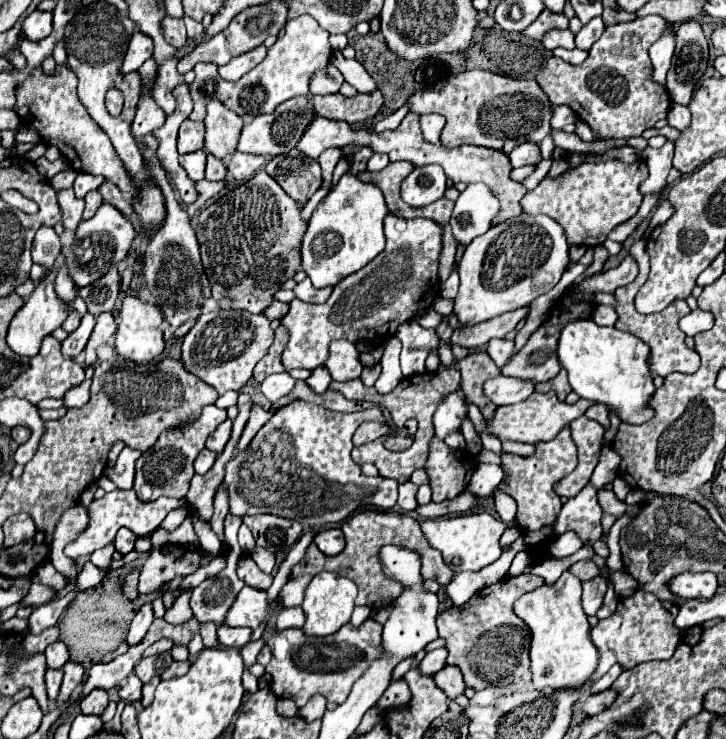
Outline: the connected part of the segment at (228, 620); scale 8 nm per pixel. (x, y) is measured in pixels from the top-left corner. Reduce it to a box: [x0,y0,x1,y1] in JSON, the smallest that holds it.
[223,587,271,629]

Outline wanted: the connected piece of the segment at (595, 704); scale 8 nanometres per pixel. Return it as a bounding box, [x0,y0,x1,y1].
[583,689,617,715]

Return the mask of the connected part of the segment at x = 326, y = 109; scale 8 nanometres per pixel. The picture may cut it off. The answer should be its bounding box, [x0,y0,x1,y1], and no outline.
[313,89,383,121]

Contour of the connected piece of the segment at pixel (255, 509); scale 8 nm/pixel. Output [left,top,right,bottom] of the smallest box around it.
[225,401,395,529]

